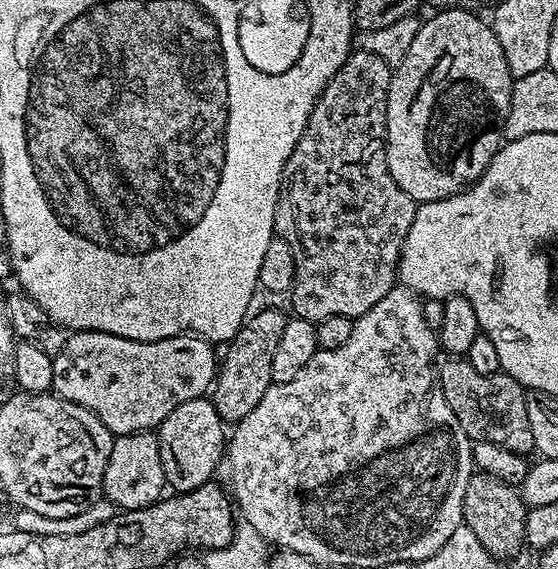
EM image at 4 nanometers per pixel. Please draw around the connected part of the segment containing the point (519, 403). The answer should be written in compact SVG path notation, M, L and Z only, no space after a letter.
M459 356L447 361L451 362L439 366L439 383L445 392L445 400L449 400L449 408L453 408L453 416L457 416L457 421L461 428L465 428L472 443L501 444L501 448L509 448L509 452L530 455L535 445L533 431L529 428L528 391L523 385L502 372L477 372L473 364Z

